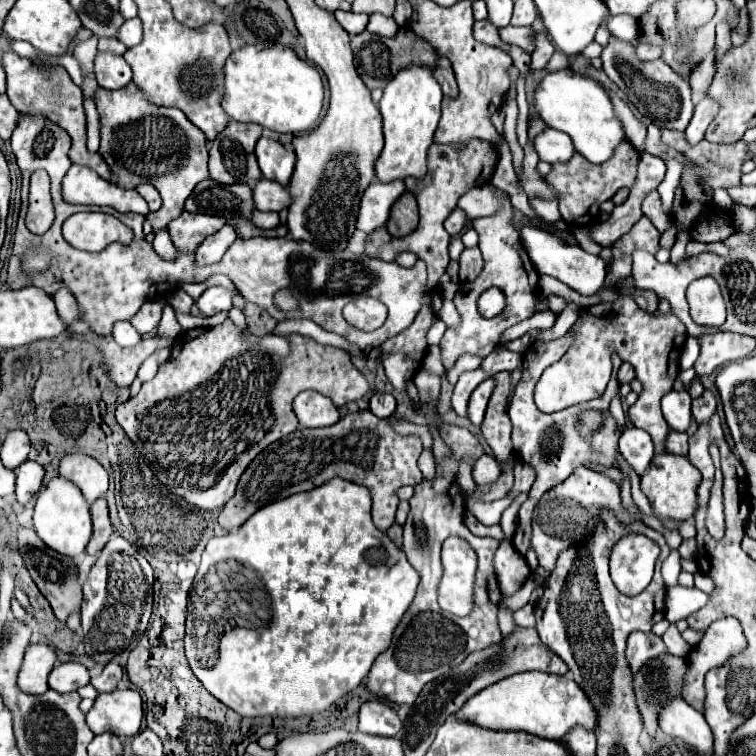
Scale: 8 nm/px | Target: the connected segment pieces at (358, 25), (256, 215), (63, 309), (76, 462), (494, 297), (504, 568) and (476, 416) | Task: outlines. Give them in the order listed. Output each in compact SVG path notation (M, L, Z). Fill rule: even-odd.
M335 11L335 17L339 21L339 25L349 33L349 35L357 35L367 27L369 15L357 15L357 13L347 13L347 11Z
M253 211L251 223L259 229L275 229L279 225L279 215L277 213L263 213L263 211Z
M61 287L55 293L55 303L57 303L57 311L61 315L61 319L67 323L67 327L79 319L79 307L75 297L71 295L71 291L67 291L67 287Z
M83 453L65 455L59 465L59 475L75 483L87 503L93 503L95 499L103 497L109 485L109 475L103 465Z
M487 289L477 301L477 309L483 317L491 319L505 309L505 295L499 289Z
M509 541L501 543L501 547L493 557L493 565L495 565L499 589L505 597L515 595L531 575L525 557L519 555L519 551L515 551L515 547Z
M485 379L471 395L469 399L469 407L467 407L467 419L473 423L473 425L481 425L483 421L483 413L485 413L485 407L487 407L487 401L491 397L495 389L495 381L493 379Z

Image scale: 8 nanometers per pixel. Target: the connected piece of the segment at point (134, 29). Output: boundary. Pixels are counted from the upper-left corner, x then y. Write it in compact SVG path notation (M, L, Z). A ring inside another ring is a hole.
M129 19L125 21L123 27L119 27L119 35L117 39L123 43L123 45L137 45L142 40L143 30L140 19Z

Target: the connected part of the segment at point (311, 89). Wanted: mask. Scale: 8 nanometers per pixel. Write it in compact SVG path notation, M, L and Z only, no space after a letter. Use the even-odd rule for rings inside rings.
M278 42L262 49L262 44L251 44L233 51L225 65L225 95L221 101L225 113L243 123L257 123L261 127L267 127L277 133L301 133L311 131L317 127L317 119L323 107L323 81L319 71L299 59L289 47L283 47Z

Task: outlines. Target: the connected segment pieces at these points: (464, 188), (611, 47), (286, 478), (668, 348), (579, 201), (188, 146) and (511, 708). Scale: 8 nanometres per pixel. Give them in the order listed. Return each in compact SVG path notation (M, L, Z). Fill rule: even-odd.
M471 141L463 151L457 151L453 147L445 147L445 145L437 145L433 143L429 147L429 171L423 179L407 177L404 180L406 189L414 193L417 203L419 203L419 227L407 235L405 239L393 239L387 229L379 229L373 235L369 235L367 245L365 245L365 253L371 257L379 257L383 261L393 261L397 253L401 251L413 251L419 255L419 259L423 259L427 263L427 273L429 273L429 287L435 287L439 283L439 277L445 273L447 265L449 265L449 233L443 229L445 219L451 215L451 211L455 209L457 201L461 195L465 195L469 189L473 189L479 181L479 177L485 177L485 183L489 183L493 171L495 171L495 163L497 163L497 147L493 143L487 141Z
M611 37L609 45L601 53L603 71L607 77L617 83L617 87L627 95L627 99L639 109L643 117L649 117L659 129L675 129L685 131L687 123L693 115L693 101L691 101L691 87L681 75L677 75L667 63L659 61L639 61L635 57L635 47L631 43L619 41Z
M369 409L347 413L331 427L297 429L265 447L249 463L237 483L235 495L225 503L217 521L225 531L237 529L263 505L301 491L311 491L333 477L341 477L369 489L373 501L373 523L379 531L387 531L395 523L395 511L399 505L395 491L403 485L415 485L423 479L417 467L421 449L423 445L419 437L397 435L387 419L375 417Z
M631 275L621 281L623 291L619 290L617 301L599 303L595 307L579 309L577 323L571 327L573 343L559 363L547 367L535 387L535 403L543 413L561 411L569 405L577 405L599 397L605 391L611 373L611 351L615 349L619 357L635 369L635 377L643 383L643 391L635 405L629 407L629 419L635 427L647 431L655 443L655 453L663 453L665 437L669 425L661 415L659 401L665 393L673 389L673 381L679 373L679 355L685 343L683 323L669 313L647 313L643 311L625 289L635 289Z
M623 141L619 143L619 149L615 149L615 155L603 165L593 165L587 159L583 159L583 155L577 155L577 153L567 163L553 163L551 171L545 175L545 181L557 191L559 211L567 225L591 226L598 220L598 209L601 203L609 201L621 187L631 189L637 175L637 163L639 163L639 151L635 151L631 143Z
M135 83L117 91L97 89L95 105L101 123L101 147L105 163L111 167L113 185L133 189L139 183L151 183L161 193L163 205L159 211L149 213L147 221L153 225L153 233L167 229L167 225L183 213L183 203L191 195L193 187L209 177L207 169L207 137L201 129L175 107L157 107L143 99L141 89ZM175 153L187 153L175 165Z
M543 671L517 673L479 691L463 705L457 717L495 731L515 729L559 741L577 725L591 731L597 727L597 711L591 707L583 689L567 675L551 675Z

